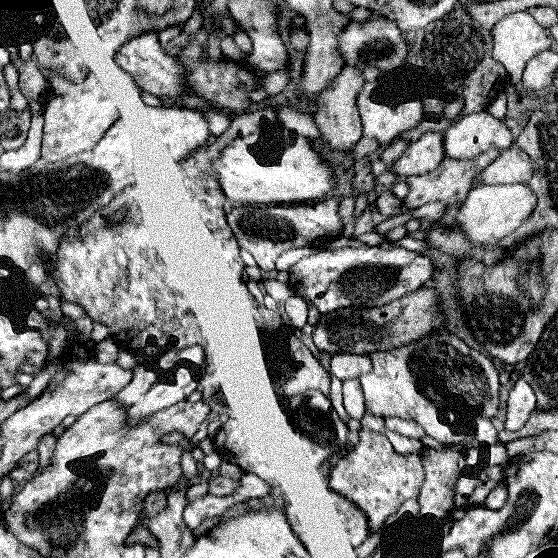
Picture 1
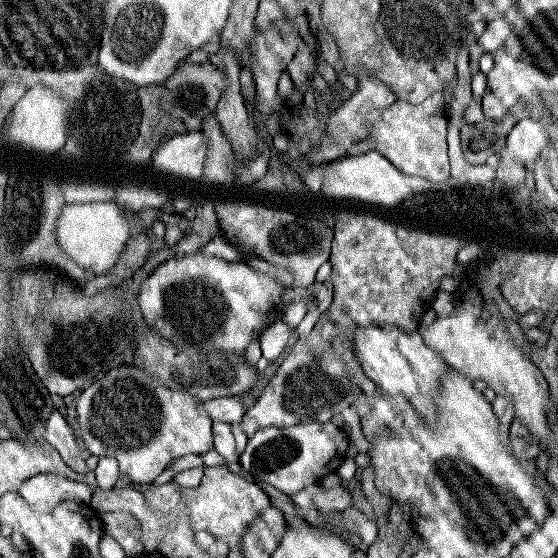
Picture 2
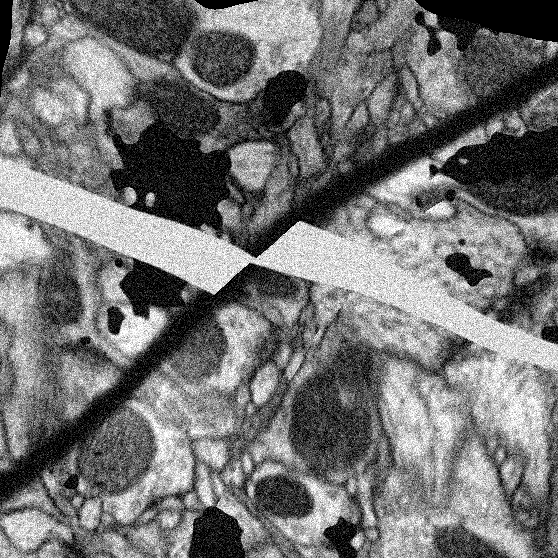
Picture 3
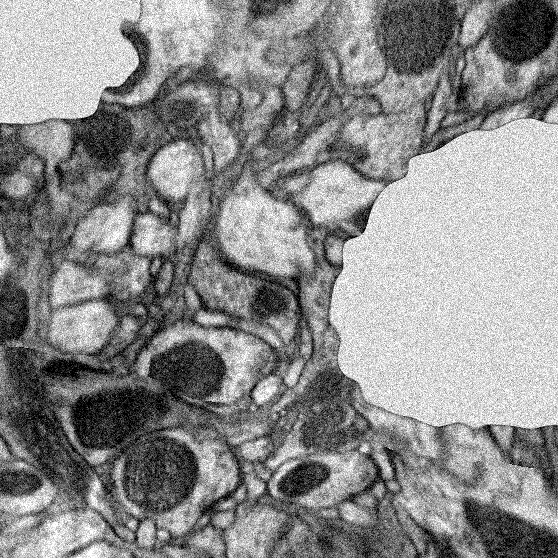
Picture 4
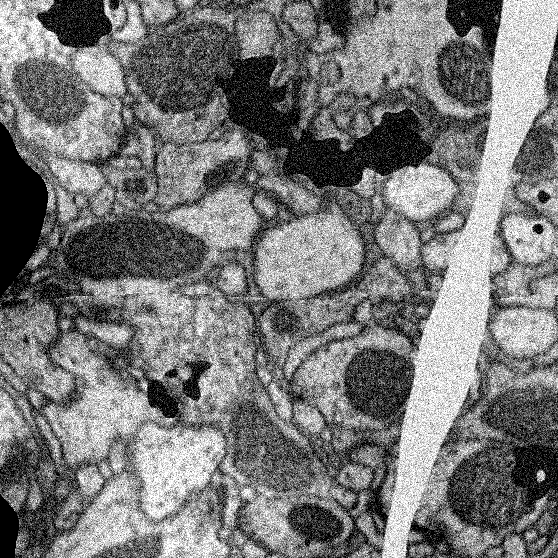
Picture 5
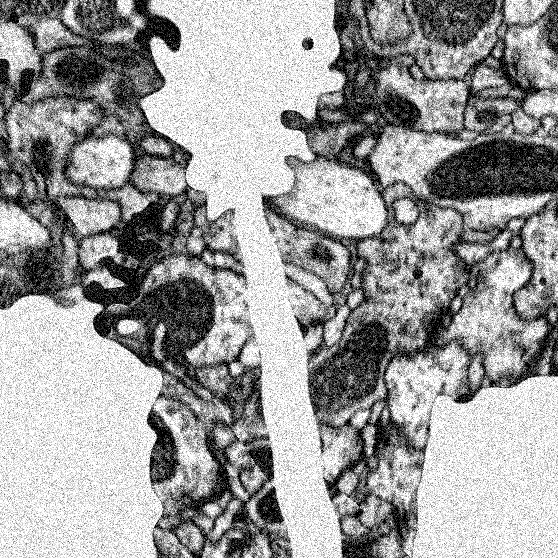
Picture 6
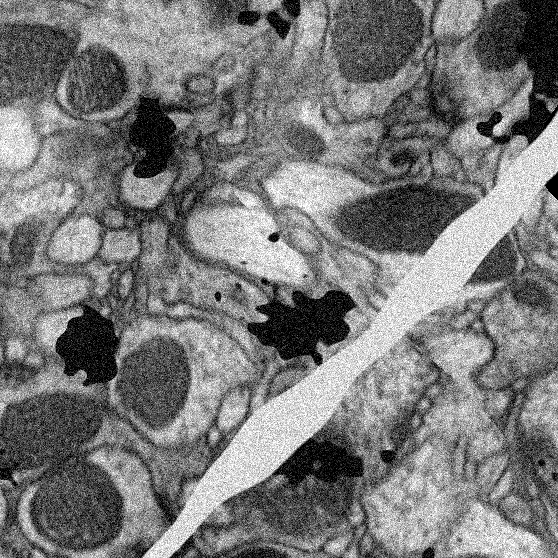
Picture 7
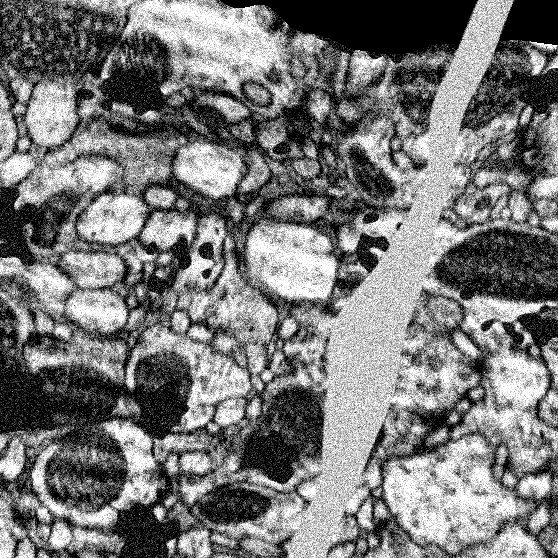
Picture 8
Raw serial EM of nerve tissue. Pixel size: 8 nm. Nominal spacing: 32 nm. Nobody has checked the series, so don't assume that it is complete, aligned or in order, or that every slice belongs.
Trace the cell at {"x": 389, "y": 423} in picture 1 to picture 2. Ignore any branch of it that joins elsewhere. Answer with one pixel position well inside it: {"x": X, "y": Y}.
{"x": 186, "y": 463}

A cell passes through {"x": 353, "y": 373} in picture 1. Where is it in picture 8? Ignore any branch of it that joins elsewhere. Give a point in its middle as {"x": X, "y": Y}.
{"x": 192, "y": 462}

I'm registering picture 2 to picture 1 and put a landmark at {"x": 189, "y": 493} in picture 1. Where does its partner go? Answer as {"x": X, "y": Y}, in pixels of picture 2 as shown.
{"x": 369, "y": 505}

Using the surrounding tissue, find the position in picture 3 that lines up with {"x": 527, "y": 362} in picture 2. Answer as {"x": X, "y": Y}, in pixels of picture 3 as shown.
{"x": 547, "y": 420}

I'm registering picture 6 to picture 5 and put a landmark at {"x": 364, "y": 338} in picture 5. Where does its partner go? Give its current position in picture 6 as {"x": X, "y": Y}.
{"x": 194, "y": 266}

